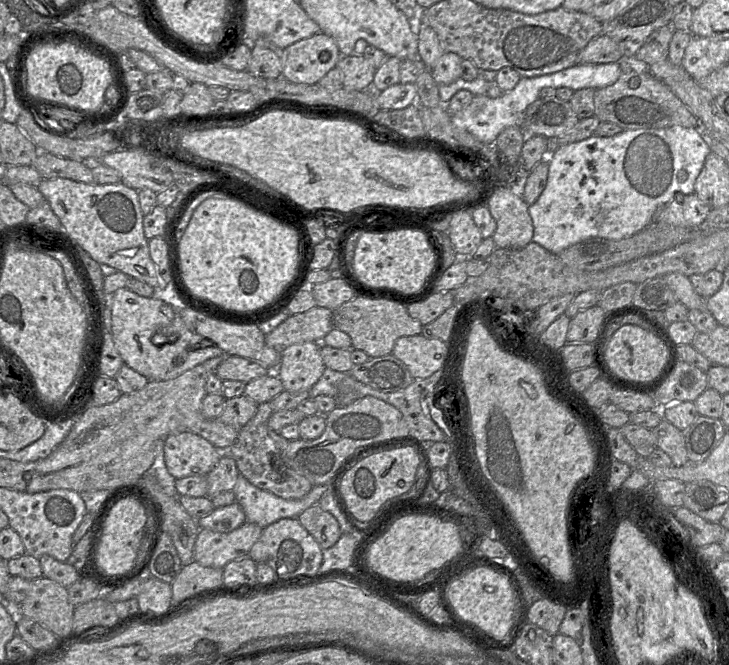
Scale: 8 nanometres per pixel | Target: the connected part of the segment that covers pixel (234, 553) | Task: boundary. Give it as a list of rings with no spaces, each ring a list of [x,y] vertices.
[[[247,521],[228,533],[200,528],[193,561],[205,567],[223,569],[229,562],[248,556],[262,531],[263,528]]]

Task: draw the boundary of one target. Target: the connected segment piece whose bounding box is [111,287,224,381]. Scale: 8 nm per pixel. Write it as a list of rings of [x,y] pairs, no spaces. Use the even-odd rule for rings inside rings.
[[[126,287],[116,290],[111,296],[112,340],[124,364],[149,381],[164,381],[222,355],[216,345],[201,347],[203,337],[188,329],[180,316],[184,308],[140,296]]]

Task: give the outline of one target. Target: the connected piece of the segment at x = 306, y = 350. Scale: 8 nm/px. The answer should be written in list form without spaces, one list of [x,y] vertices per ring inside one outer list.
[[[306,342],[282,349],[278,367],[272,371],[280,378],[284,390],[301,392],[310,391],[325,369],[320,343]]]

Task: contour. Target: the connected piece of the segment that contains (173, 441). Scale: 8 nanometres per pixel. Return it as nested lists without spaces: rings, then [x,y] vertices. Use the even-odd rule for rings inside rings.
[[[191,431],[173,433],[164,439],[164,461],[173,478],[205,475],[219,462],[222,451]]]

